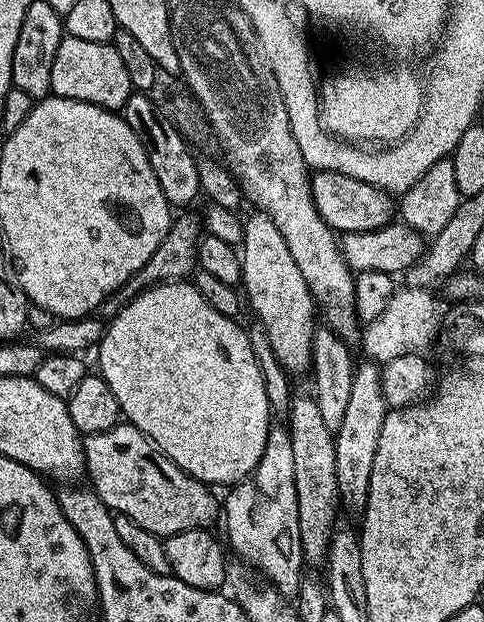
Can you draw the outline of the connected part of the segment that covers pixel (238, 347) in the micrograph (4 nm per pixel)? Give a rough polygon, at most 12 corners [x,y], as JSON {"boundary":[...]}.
{"boundary":[[189,281],[105,323],[122,418],[211,487],[272,415],[241,321]]}

